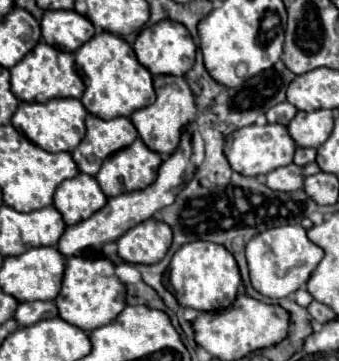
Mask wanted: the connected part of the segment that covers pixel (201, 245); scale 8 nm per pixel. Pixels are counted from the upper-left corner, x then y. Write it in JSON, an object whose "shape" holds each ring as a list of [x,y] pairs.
{"shape":[[[197,240],[183,244],[175,252],[165,280],[171,284],[171,290],[175,292],[175,298],[179,300],[181,306],[213,312],[213,310],[225,310],[227,306],[233,304],[237,288],[241,284],[241,274],[235,256],[225,246]]]}

